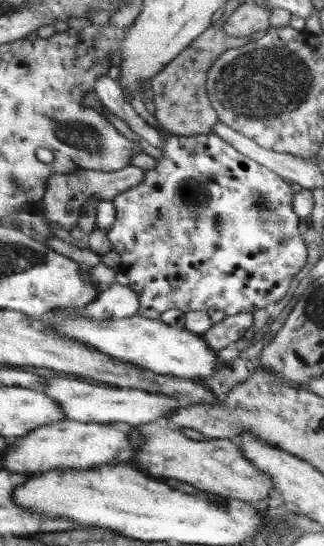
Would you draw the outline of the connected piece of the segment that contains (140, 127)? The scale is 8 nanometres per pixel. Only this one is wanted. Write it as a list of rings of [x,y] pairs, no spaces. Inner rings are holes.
[[[101,74],[96,79],[94,91],[108,111],[123,120],[138,136],[145,139],[155,148],[160,148],[167,141],[167,133],[159,133],[154,127],[145,123],[134,111],[129,101],[125,98],[120,85],[107,74]]]

